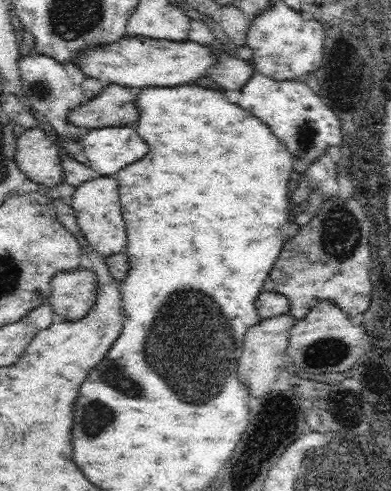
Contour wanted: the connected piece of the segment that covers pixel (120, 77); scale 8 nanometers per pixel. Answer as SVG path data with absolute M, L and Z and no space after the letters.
M125 35L123 39L111 45L83 51L76 65L83 71L85 77L106 80L109 84L127 85L127 88L149 87L149 85L175 87L207 75L219 62L218 54L211 51L210 45L189 39L171 41Z

